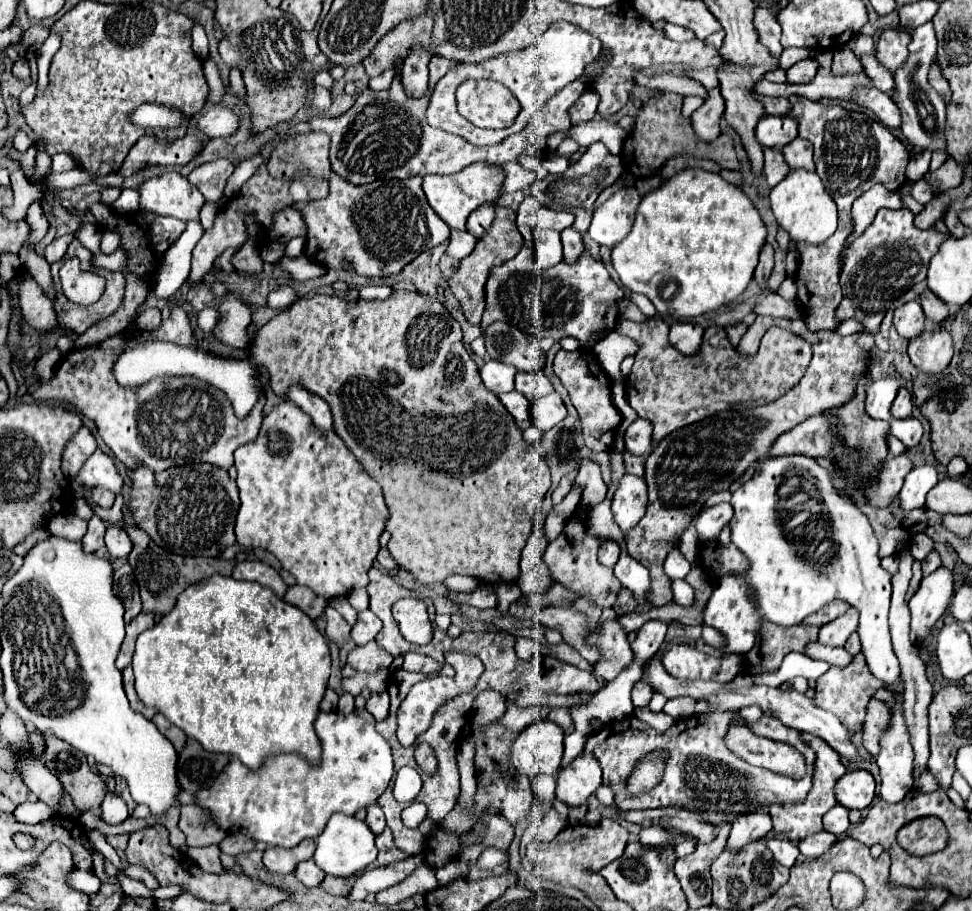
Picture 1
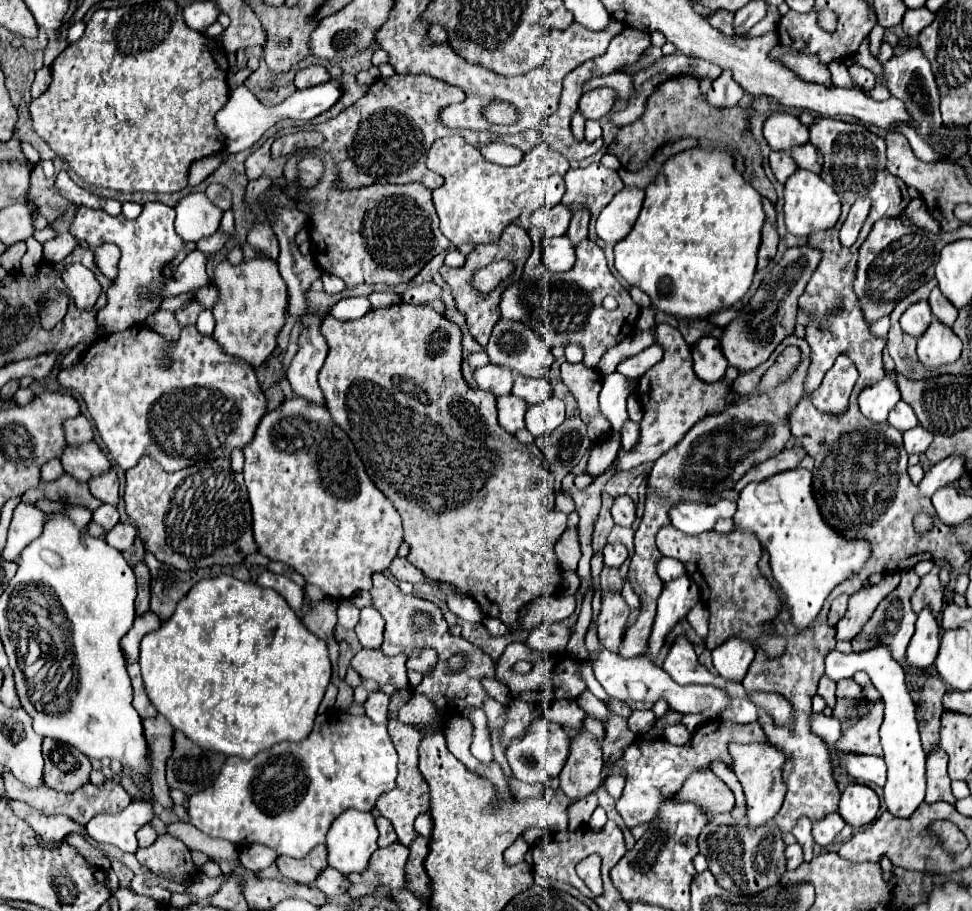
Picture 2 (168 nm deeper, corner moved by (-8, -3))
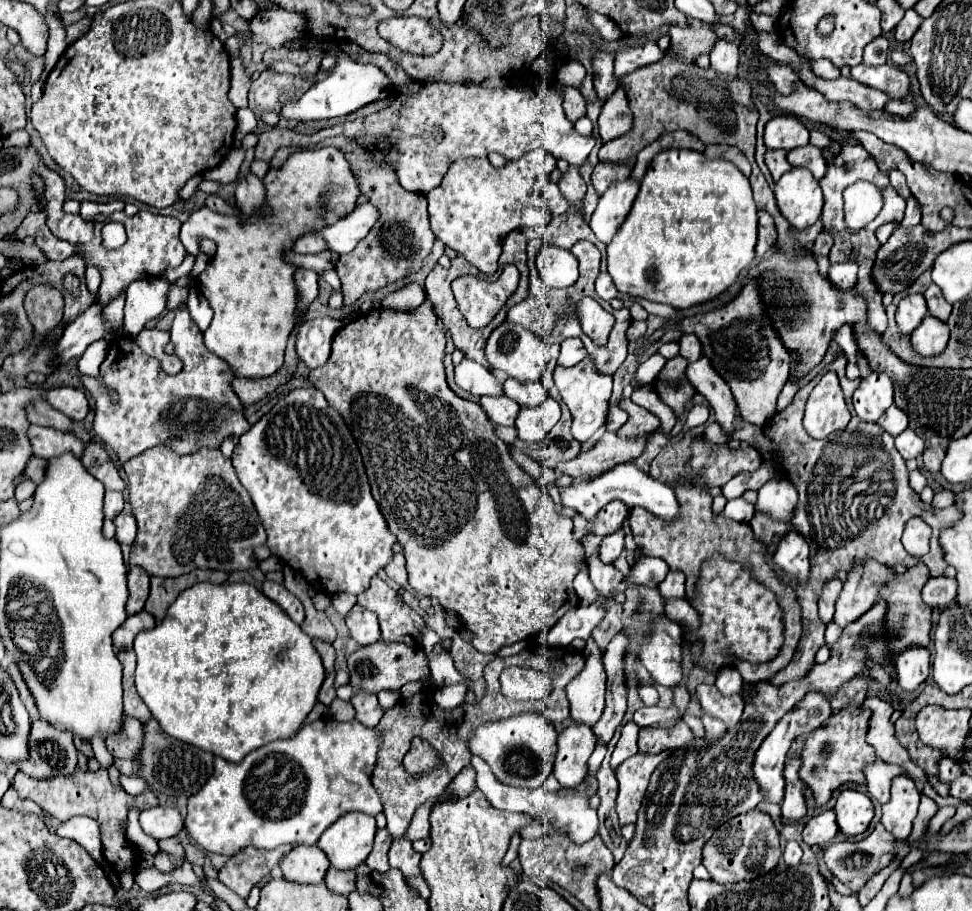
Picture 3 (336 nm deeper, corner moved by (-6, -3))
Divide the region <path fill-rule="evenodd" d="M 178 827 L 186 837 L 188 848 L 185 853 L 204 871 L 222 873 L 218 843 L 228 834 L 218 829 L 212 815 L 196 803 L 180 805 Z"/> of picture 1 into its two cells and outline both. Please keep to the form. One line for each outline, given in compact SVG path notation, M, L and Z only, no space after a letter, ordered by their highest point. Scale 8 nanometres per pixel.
M196 803L180 805L178 827L186 837L188 848L218 844L228 835L218 829L212 815Z
M218 844L208 845L207 847L187 848L185 853L206 872L220 874L224 871L219 858L221 851L218 848Z

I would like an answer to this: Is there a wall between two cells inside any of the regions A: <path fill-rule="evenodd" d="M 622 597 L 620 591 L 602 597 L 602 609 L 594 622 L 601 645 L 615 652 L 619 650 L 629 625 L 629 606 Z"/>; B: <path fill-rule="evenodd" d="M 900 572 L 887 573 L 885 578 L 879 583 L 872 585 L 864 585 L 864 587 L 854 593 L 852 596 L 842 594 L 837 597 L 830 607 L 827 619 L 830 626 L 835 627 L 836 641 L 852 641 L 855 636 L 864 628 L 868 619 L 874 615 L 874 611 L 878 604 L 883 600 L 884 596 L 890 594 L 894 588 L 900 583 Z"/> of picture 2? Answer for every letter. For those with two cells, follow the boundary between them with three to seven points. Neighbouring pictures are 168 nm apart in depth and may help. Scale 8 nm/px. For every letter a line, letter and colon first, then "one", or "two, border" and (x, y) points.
A: one
B: two, border (851, 596), (848, 599), (847, 609), (835, 626)

